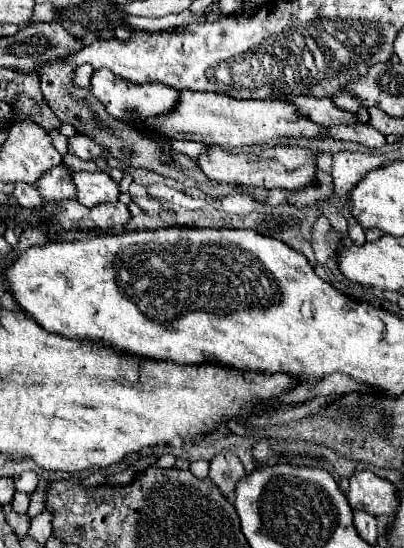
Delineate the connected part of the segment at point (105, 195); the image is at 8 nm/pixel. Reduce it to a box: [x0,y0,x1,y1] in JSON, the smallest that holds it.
[65,166,119,206]

